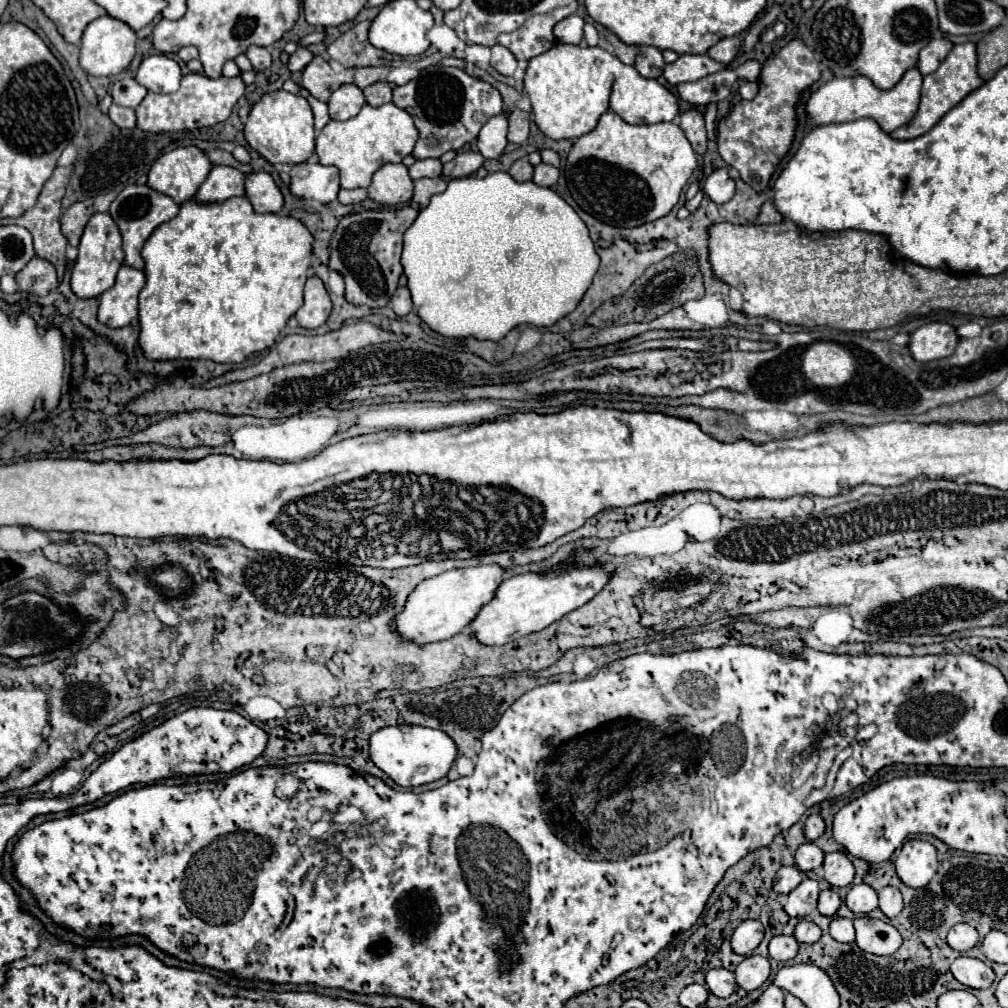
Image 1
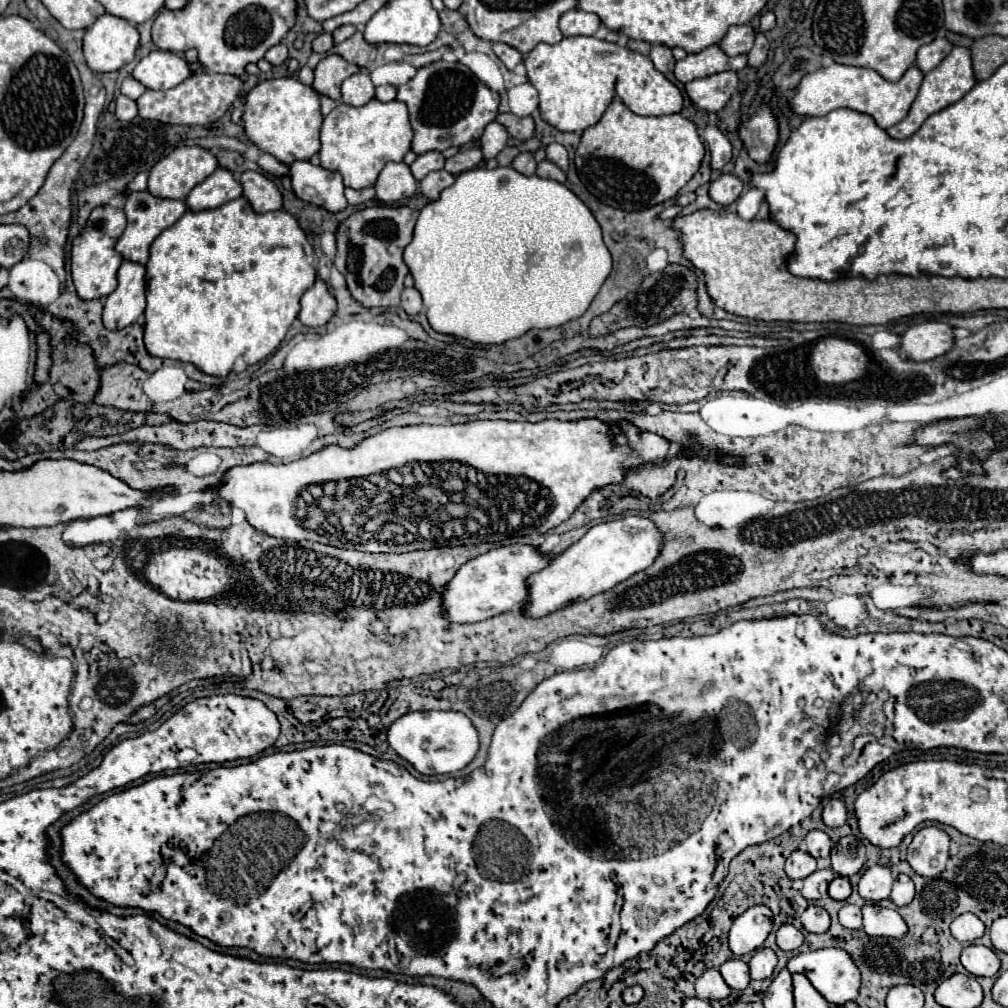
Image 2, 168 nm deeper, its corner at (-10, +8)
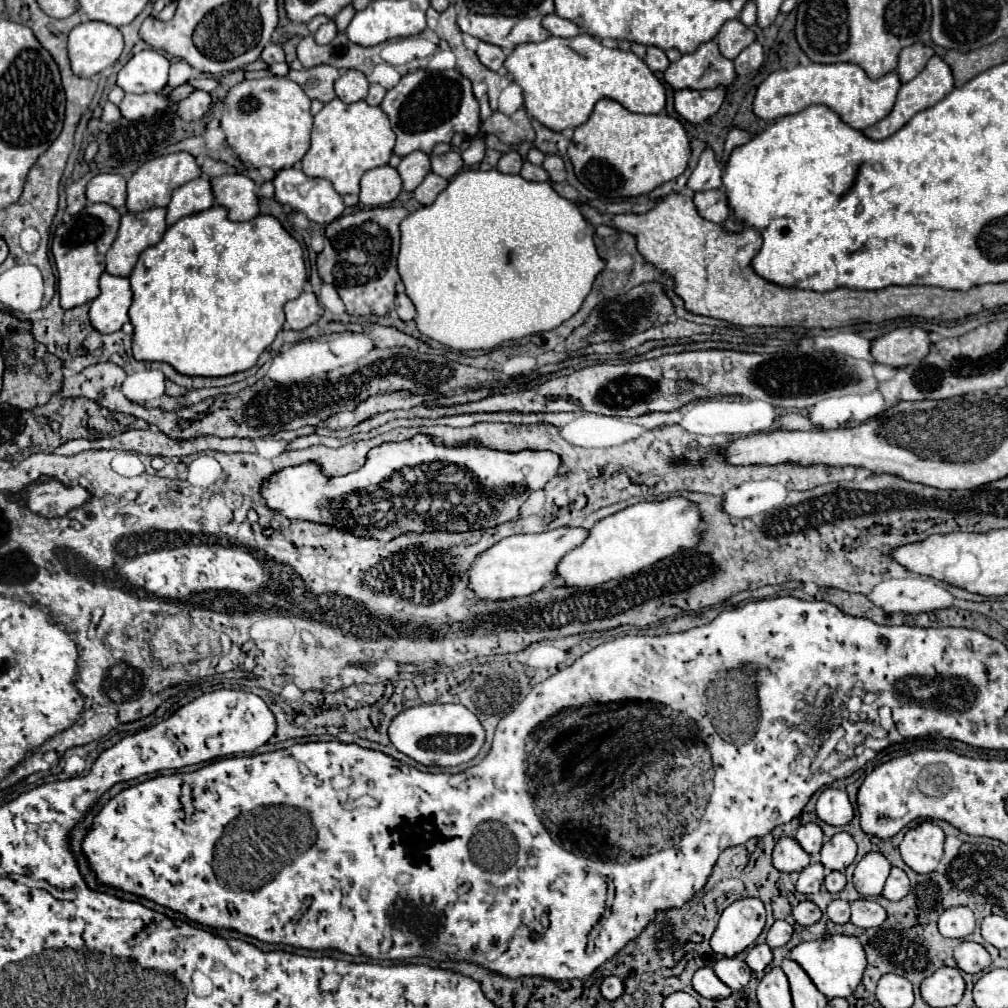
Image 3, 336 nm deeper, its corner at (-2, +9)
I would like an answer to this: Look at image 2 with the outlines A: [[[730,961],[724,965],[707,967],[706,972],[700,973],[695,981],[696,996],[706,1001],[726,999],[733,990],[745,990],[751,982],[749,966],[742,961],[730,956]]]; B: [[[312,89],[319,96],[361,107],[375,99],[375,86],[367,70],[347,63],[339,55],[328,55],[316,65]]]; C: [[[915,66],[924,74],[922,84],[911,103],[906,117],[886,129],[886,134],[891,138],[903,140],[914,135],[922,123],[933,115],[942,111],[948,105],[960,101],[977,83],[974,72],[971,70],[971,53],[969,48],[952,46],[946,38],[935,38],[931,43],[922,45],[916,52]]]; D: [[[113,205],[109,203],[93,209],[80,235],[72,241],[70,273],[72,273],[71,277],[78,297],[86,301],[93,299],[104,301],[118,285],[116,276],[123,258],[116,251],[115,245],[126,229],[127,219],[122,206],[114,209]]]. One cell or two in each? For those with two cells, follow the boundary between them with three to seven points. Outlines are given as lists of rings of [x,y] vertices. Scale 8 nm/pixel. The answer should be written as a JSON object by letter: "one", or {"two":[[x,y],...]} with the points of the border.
{"A":{"two":[[718,966],[717,970],[721,977],[732,990]]},"B":{"two":[[361,70],[350,74],[341,83],[341,101]]},"C":{"two":[[953,47],[939,63],[924,74]]},"D":"one"}

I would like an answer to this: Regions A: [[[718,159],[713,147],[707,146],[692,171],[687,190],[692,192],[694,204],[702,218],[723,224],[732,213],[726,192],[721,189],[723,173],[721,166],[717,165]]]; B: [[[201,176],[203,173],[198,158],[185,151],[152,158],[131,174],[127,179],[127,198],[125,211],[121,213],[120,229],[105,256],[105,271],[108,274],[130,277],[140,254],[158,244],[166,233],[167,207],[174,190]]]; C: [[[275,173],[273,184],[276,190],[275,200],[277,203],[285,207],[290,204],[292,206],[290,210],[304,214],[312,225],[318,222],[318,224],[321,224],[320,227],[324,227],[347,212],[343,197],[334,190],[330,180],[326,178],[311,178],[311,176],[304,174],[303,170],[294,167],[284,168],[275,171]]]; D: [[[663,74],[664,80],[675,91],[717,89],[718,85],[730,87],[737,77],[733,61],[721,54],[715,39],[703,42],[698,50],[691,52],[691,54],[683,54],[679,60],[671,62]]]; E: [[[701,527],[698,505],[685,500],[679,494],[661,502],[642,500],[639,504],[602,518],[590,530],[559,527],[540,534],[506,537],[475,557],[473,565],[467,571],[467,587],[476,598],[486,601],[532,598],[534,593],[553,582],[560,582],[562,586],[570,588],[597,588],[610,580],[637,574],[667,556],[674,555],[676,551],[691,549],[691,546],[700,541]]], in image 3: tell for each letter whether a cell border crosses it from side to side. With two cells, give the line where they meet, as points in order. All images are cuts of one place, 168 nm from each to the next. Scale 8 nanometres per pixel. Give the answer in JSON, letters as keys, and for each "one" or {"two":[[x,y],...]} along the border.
{"A":{"two":[[720,188],[696,190],[692,193]]},"B":{"two":[[166,207],[155,206],[148,207],[142,211],[125,211]]},"C":"one","D":"one","E":{"two":[[589,530],[585,538],[577,546],[570,549],[555,565],[555,574],[558,581]]}}

